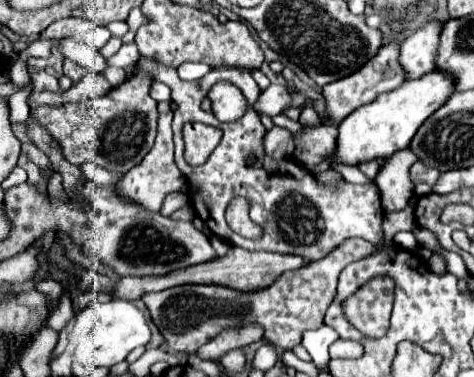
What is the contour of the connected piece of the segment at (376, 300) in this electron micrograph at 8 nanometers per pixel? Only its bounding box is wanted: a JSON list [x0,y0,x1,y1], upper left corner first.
[341,275,395,339]

